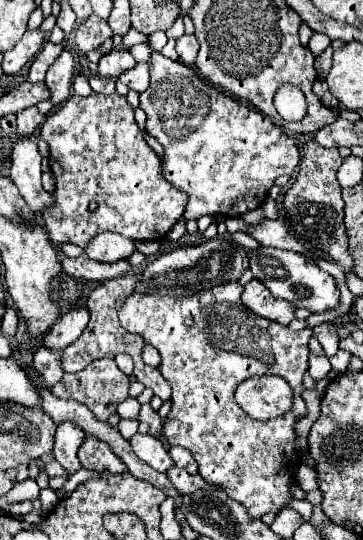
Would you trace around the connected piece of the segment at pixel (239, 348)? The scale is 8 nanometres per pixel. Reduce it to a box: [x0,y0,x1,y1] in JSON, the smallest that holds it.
[118,283,312,519]

